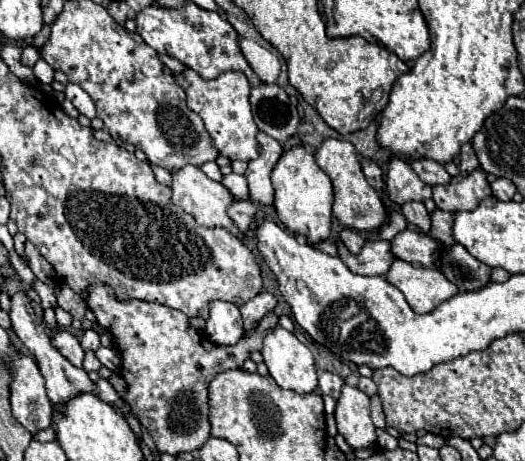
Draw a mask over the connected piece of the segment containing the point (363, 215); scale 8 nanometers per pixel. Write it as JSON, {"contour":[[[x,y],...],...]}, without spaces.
{"contour":[[[327,139],[323,145],[315,151],[315,161],[317,165],[329,175],[335,191],[335,201],[333,201],[333,215],[349,229],[357,231],[373,231],[379,229],[381,225],[387,223],[387,213],[383,207],[383,201],[379,193],[367,183],[361,161],[357,155],[357,149],[353,143],[343,141],[343,139]]]}

